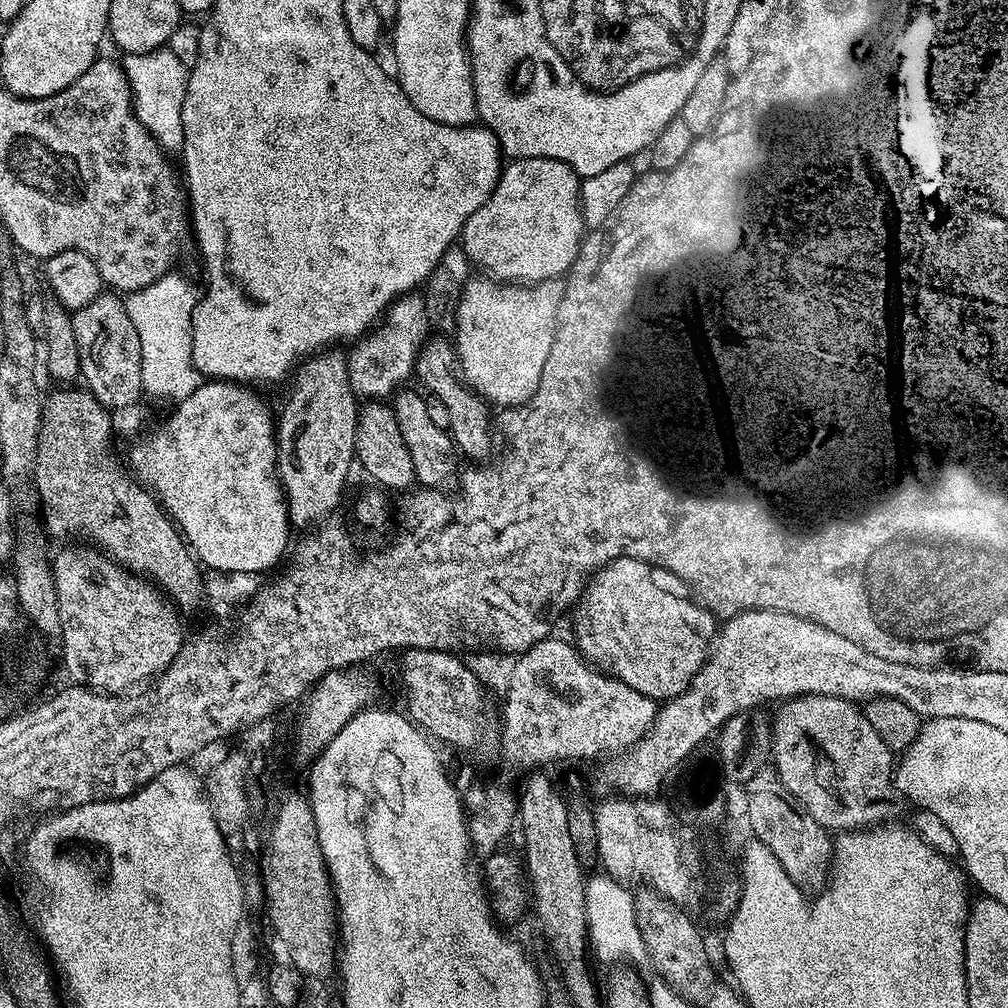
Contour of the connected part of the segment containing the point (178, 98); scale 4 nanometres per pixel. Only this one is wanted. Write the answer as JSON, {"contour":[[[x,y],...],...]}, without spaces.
{"contour":[[[166,46],[146,54],[125,55],[123,59],[124,76],[128,79],[128,89],[132,91],[132,111],[138,122],[142,122],[161,148],[169,153],[179,153],[184,146],[182,102],[186,102],[189,69],[184,68]]]}

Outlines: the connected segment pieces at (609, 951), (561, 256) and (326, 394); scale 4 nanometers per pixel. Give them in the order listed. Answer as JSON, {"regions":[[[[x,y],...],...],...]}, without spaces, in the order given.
{"regions":[[[[599,874],[584,886],[588,943],[591,955],[604,964],[616,964],[619,960],[648,960],[646,942],[640,933],[636,917],[636,896],[623,883],[607,874]]],[[[525,156],[509,161],[503,167],[490,198],[461,228],[461,248],[477,269],[503,283],[538,283],[562,274],[562,268],[576,258],[586,234],[580,210],[580,181],[577,173],[568,164],[558,162],[556,157]]],[[[325,350],[309,357],[299,365],[295,373],[296,385],[284,404],[284,413],[279,413],[276,433],[276,475],[280,478],[280,491],[284,493],[284,502],[288,507],[288,522],[293,529],[311,529],[328,516],[340,504],[344,496],[344,483],[348,480],[348,471],[354,468],[356,455],[356,414],[358,397],[350,386],[348,361],[340,350]]]]}

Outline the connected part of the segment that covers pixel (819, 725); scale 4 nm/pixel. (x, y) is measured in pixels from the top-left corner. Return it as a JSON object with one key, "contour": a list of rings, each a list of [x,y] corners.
{"contour":[[[798,696],[779,705],[776,717],[771,717],[772,754],[771,767],[776,769],[782,786],[797,805],[827,828],[829,833],[859,832],[884,826],[895,814],[894,797],[894,753],[878,738],[878,730],[870,726],[863,711],[853,701],[837,696]]]}

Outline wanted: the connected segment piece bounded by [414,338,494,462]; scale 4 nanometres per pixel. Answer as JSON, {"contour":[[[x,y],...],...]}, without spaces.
{"contour":[[[448,338],[429,339],[421,348],[416,359],[415,379],[420,379],[419,387],[431,399],[442,402],[446,406],[446,414],[450,414],[448,431],[459,451],[469,456],[469,461],[484,462],[492,452],[492,428],[494,432],[494,416],[488,413],[490,404],[483,396],[477,395],[464,382],[458,371],[456,349]]]}

